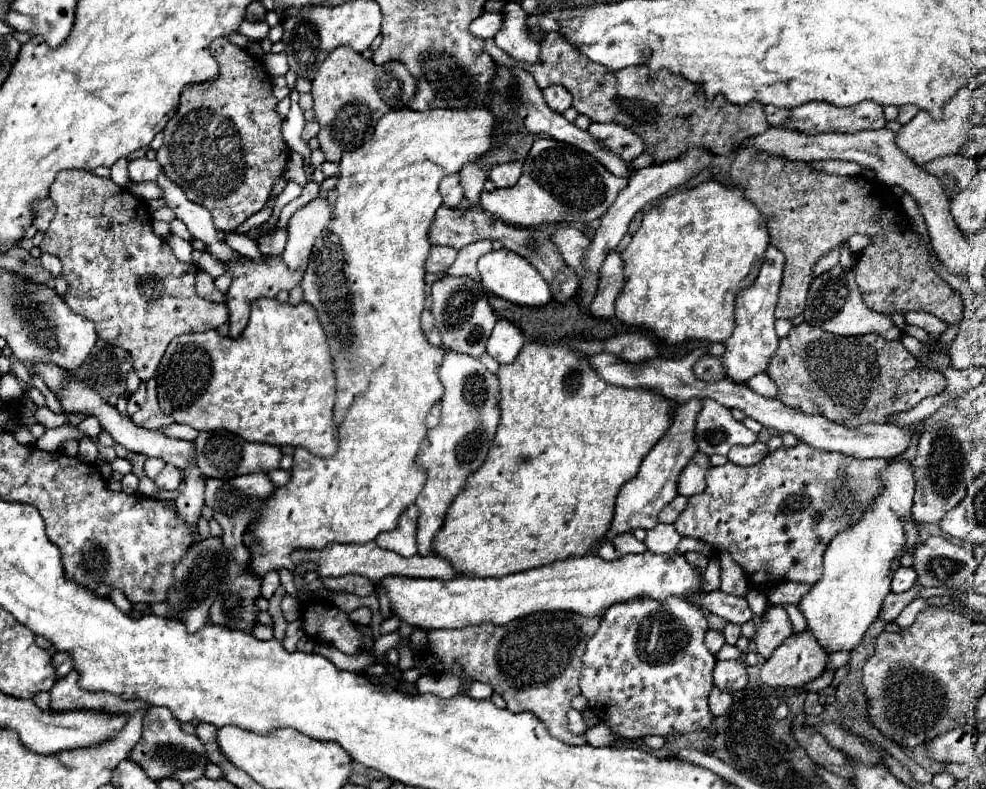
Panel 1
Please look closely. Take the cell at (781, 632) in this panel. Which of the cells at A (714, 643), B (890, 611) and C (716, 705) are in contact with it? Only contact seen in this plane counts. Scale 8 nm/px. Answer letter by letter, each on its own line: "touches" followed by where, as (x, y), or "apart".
A: apart
B: apart
C: apart

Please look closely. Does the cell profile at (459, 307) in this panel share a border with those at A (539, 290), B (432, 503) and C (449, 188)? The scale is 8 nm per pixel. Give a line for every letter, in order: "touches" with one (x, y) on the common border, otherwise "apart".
A: touches (483, 285)
B: touches (461, 353)
C: apart

